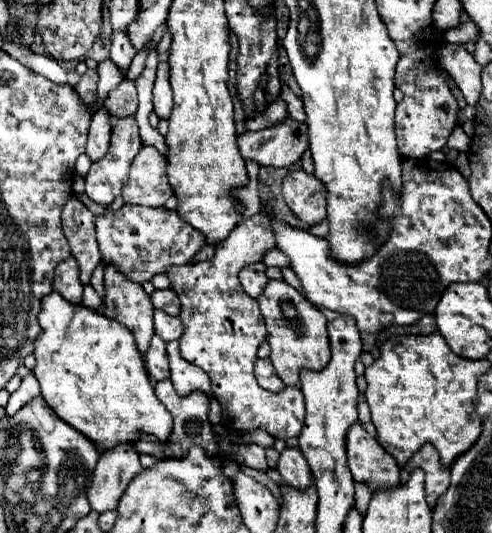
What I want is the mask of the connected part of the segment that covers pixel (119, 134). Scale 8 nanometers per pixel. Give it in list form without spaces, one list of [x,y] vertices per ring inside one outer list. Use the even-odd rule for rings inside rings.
[[[120,118],[116,122],[116,126],[112,128],[112,142],[110,142],[110,150],[108,154],[94,162],[90,172],[88,172],[88,178],[86,178],[86,194],[102,204],[102,206],[108,206],[116,196],[120,196],[122,192],[122,186],[128,178],[128,170],[130,170],[130,164],[134,160],[134,156],[138,154],[138,150],[142,148],[142,140],[140,140],[140,134],[138,134],[138,126],[136,126],[136,120],[134,118]]]

